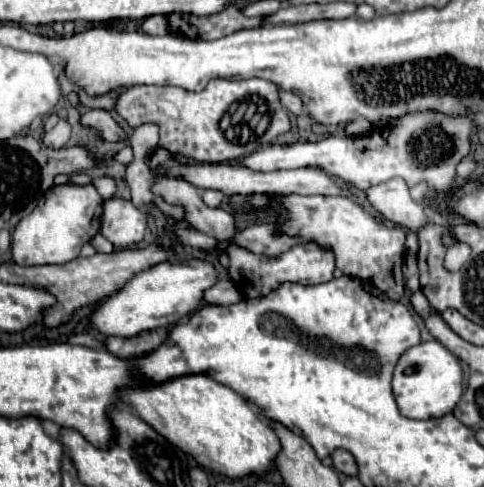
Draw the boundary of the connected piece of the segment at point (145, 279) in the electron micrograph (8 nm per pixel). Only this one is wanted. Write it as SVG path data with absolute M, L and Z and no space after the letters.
M178 259L154 265L148 271L138 273L116 295L102 301L90 317L90 325L104 337L134 337L140 331L156 327L170 327L182 317L190 315L202 301L202 293L216 283L216 269L202 259Z

